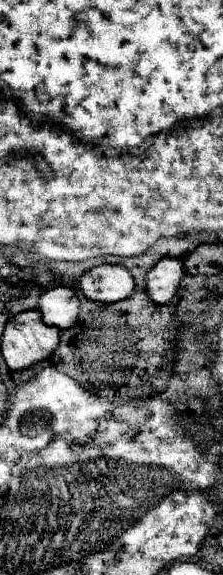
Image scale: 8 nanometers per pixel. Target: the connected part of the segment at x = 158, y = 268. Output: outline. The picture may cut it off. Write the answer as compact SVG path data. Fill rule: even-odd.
M162 258L148 274L146 274L146 294L154 304L166 304L178 290L178 284L184 276L182 260L178 258Z

